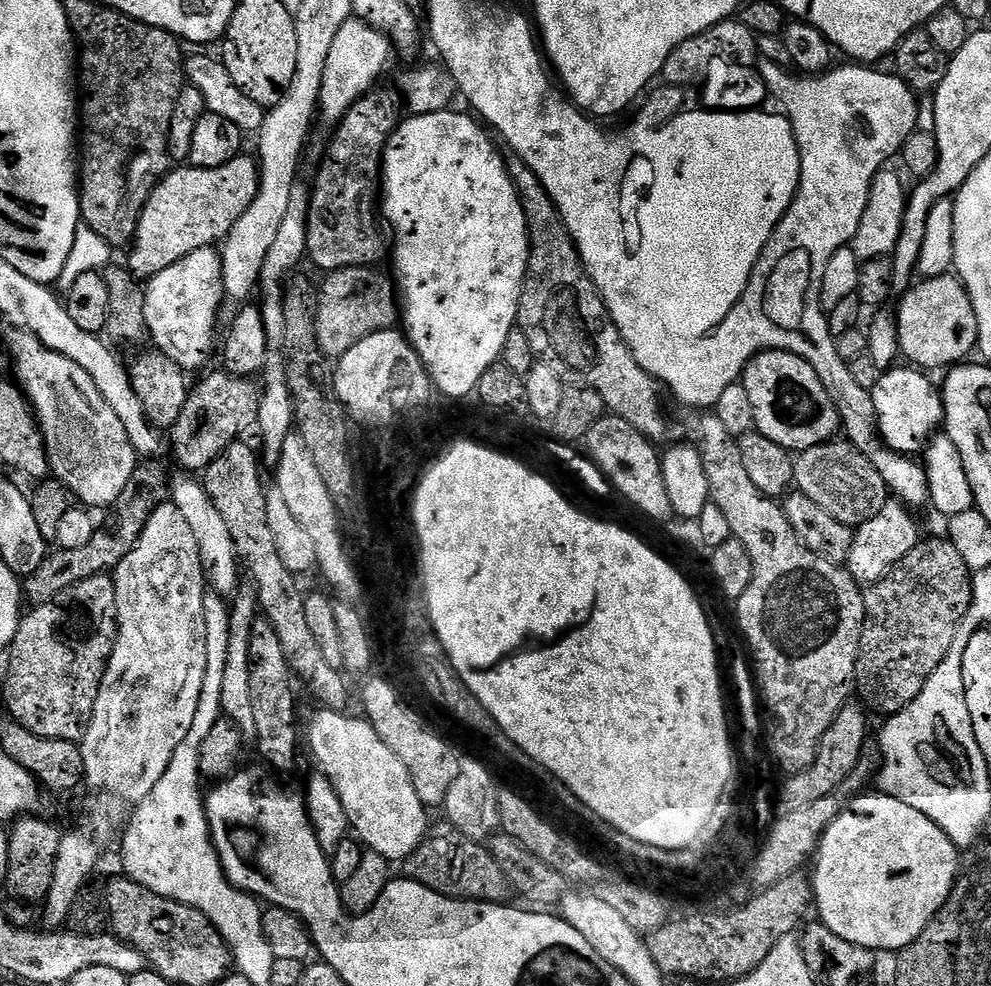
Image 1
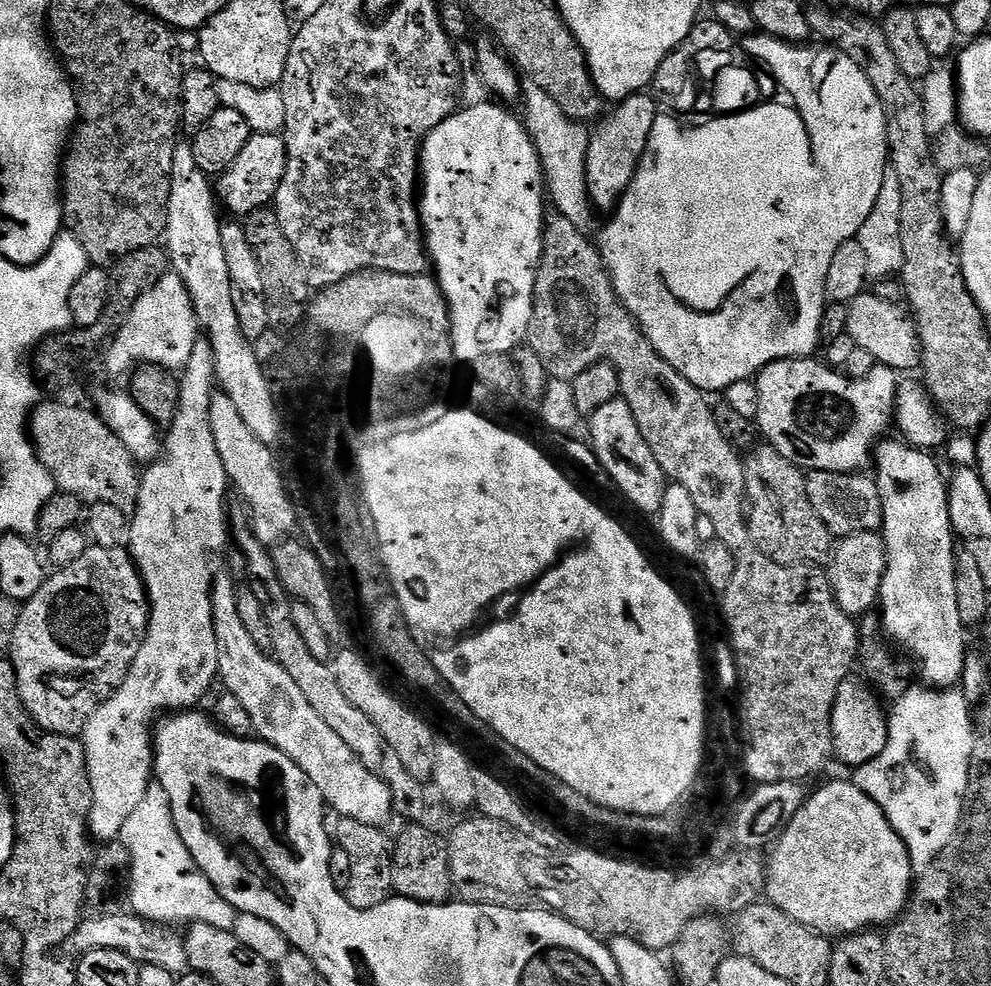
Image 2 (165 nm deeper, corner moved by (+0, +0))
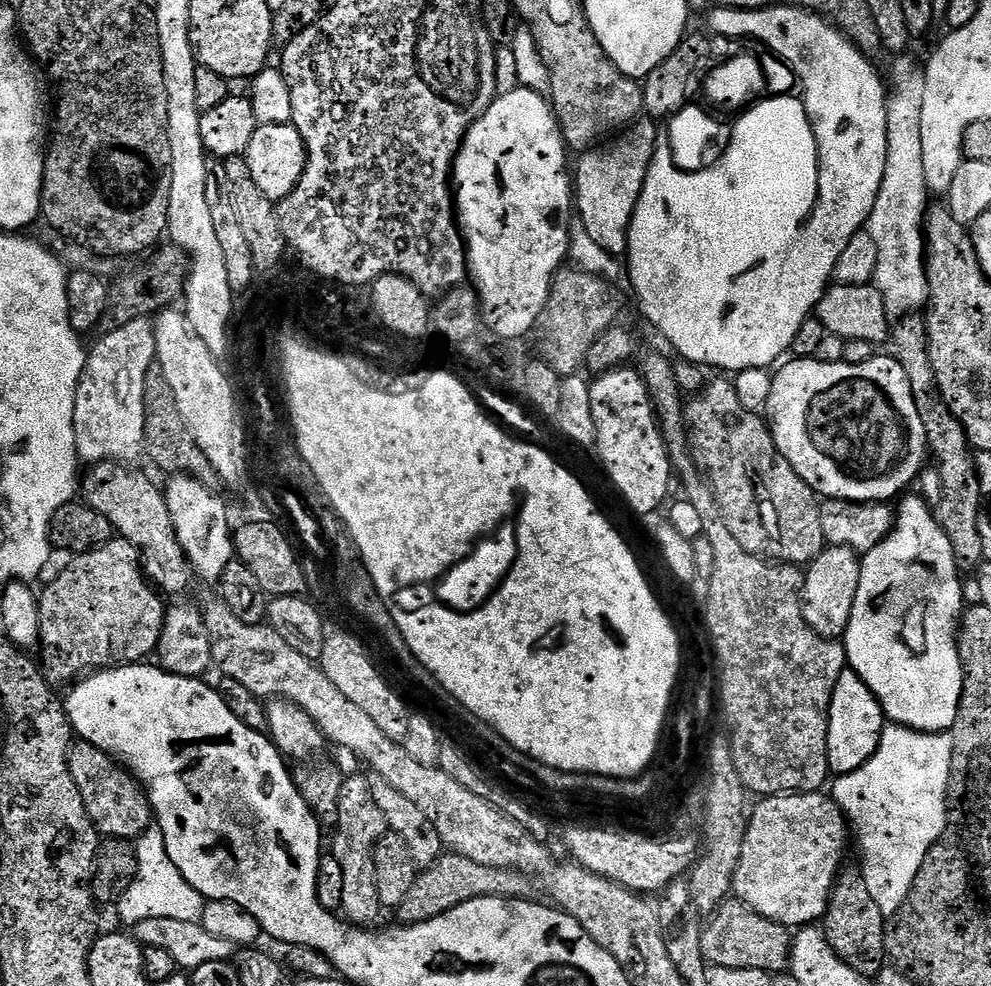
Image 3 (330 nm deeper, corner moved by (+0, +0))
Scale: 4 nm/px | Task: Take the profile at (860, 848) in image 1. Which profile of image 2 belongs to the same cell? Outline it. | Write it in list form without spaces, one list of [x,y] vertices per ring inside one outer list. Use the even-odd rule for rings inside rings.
[[[851,779],[832,780],[813,791],[775,841],[771,852],[772,860],[770,856],[766,864],[767,899],[790,918],[829,938],[843,938],[880,926],[876,924],[891,925],[900,919],[912,895],[914,869],[902,838],[886,818],[882,806],[862,794]]]

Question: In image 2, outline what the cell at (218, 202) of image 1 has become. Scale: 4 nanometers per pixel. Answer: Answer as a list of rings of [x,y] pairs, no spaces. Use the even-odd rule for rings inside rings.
[[[255,133],[242,146],[242,154],[229,167],[227,172],[218,180],[218,200],[233,212],[233,217],[243,218],[248,213],[267,208],[276,199],[276,191],[286,174],[286,146],[283,135]]]

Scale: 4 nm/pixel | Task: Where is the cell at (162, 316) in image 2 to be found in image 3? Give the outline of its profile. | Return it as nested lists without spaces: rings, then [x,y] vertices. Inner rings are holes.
[[[151,319],[135,320],[129,324],[123,324],[121,328],[115,328],[113,332],[105,332],[99,337],[93,348],[87,353],[84,362],[84,373],[80,375],[80,383],[76,386],[76,401],[74,402],[74,434],[76,435],[76,454],[81,461],[85,460],[85,465],[91,466],[100,464],[104,460],[113,462],[136,462],[139,456],[145,451],[144,428],[147,426],[146,407],[144,408],[144,391],[148,388],[148,371],[153,371],[156,360],[156,330]]]

